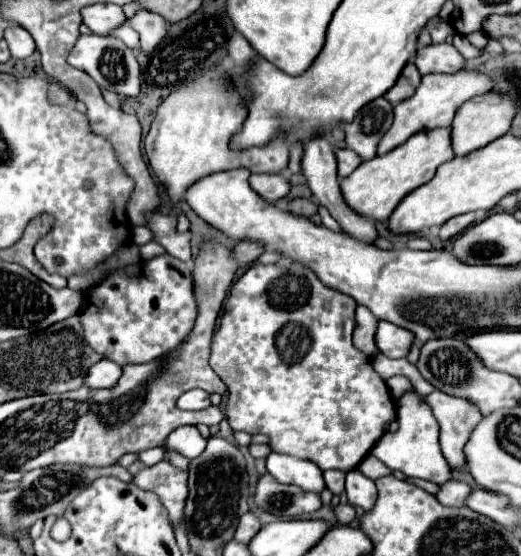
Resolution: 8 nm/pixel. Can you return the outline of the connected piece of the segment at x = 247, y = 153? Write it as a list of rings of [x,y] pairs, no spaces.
[[[214,64],[208,72],[196,76],[188,88],[180,88],[180,92],[172,92],[156,112],[152,128],[144,138],[144,148],[148,156],[148,164],[158,176],[158,180],[166,186],[170,198],[178,202],[184,198],[186,188],[194,184],[198,178],[220,172],[232,170],[238,166],[250,168],[254,174],[268,174],[268,172],[284,172],[288,166],[288,134],[280,132],[268,146],[256,146],[248,150],[232,150],[230,140],[248,116],[246,98],[238,88],[228,84],[228,70],[224,66]]]

